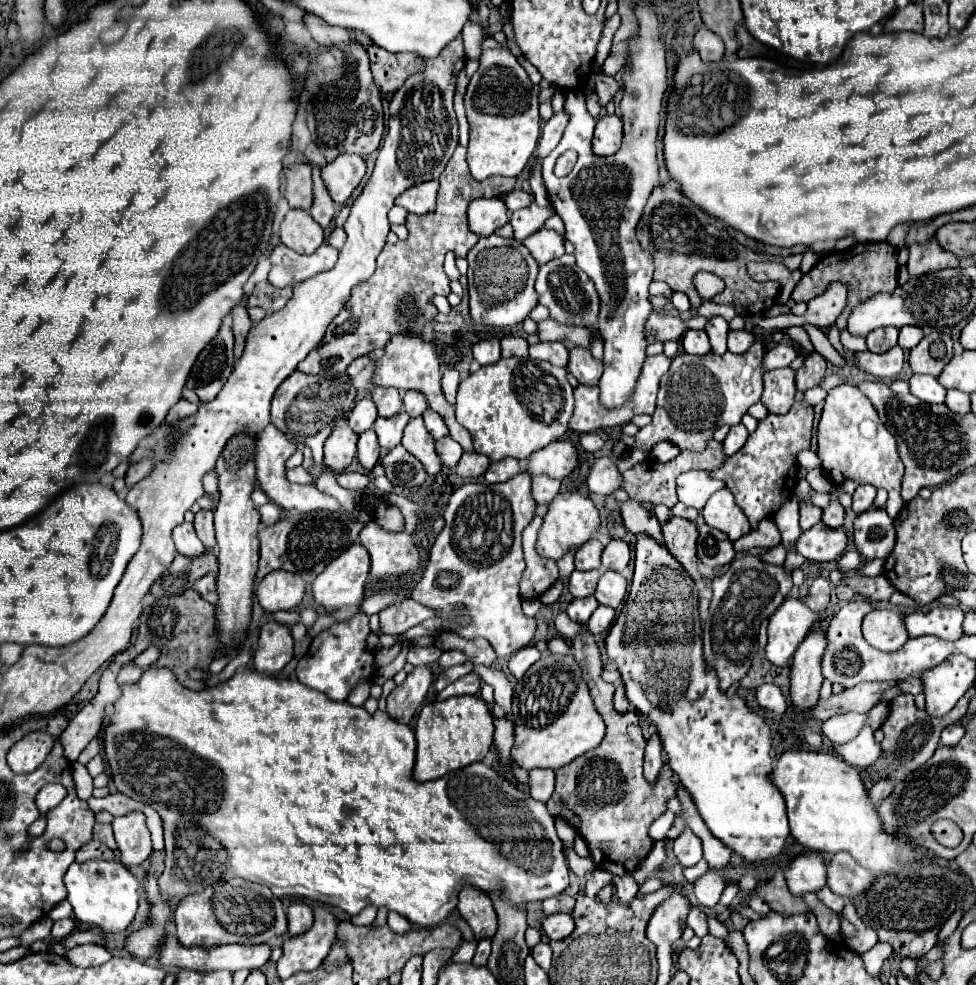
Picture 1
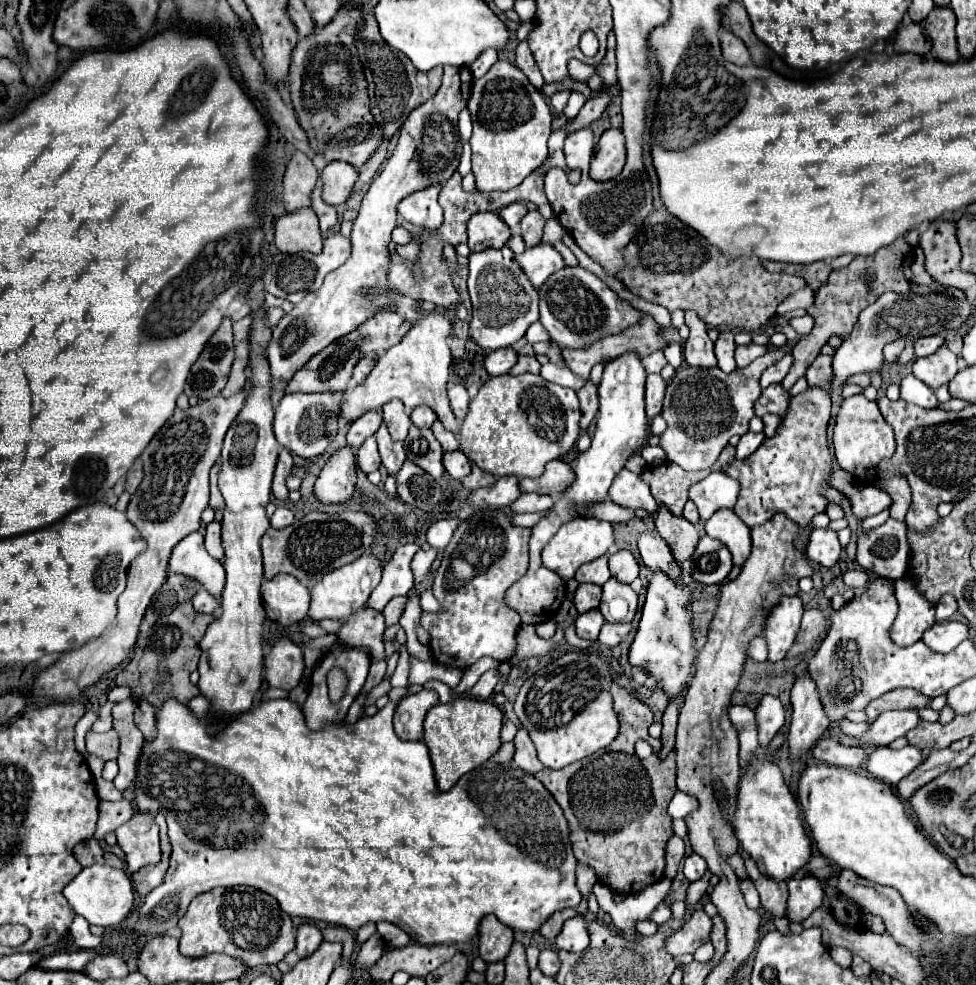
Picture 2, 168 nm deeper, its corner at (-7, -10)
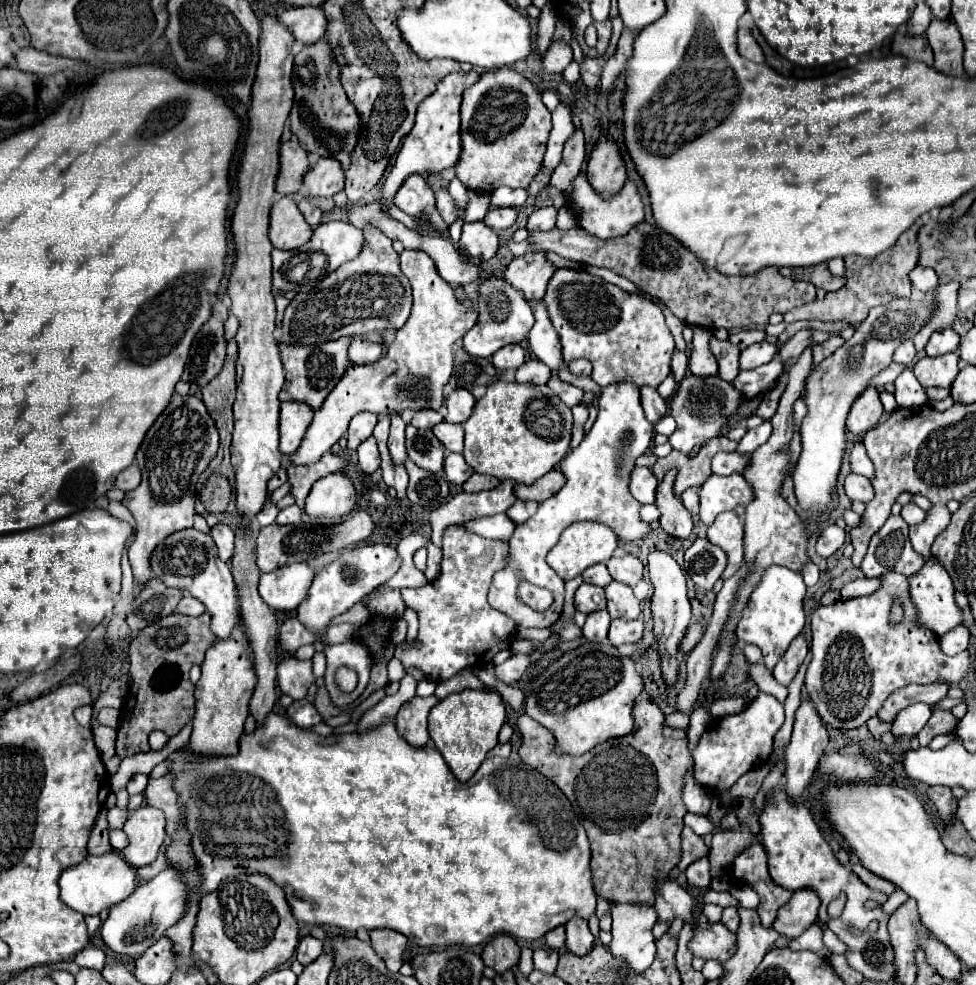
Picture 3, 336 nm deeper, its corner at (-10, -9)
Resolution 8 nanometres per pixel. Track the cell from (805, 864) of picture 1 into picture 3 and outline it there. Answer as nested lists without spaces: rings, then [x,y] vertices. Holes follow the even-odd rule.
[[[799,889],[793,893],[791,901],[779,909],[773,927],[787,939],[799,937],[809,925],[815,923],[819,911],[819,895],[811,889]]]

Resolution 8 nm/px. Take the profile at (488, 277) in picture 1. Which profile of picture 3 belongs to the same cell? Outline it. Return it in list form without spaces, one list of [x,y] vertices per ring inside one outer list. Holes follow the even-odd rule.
[[[489,275],[479,285],[479,319],[475,327],[465,333],[463,349],[473,357],[491,357],[501,347],[523,341],[533,323],[535,319],[531,313],[531,303],[523,297],[523,293],[519,293],[519,289],[513,285],[507,285],[505,277]]]

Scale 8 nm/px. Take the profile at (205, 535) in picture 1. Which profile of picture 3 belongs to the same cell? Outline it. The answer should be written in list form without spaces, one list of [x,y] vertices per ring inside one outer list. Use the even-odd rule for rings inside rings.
[[[219,523],[219,525],[211,527],[211,537],[213,537],[213,541],[215,541],[217,549],[219,549],[219,559],[229,561],[233,557],[233,551],[235,551],[235,545],[233,545],[235,531],[229,525]]]

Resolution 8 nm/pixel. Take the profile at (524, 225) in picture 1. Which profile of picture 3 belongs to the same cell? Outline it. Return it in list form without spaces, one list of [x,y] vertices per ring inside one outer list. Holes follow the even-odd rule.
[[[555,207],[535,209],[535,211],[529,215],[527,231],[549,231],[549,229],[555,227],[555,219],[557,219],[557,209],[555,209]]]

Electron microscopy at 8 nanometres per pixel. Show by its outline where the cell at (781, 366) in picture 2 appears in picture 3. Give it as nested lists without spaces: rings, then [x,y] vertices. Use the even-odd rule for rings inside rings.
[[[775,357],[773,361],[769,361],[767,365],[761,365],[759,369],[751,369],[751,371],[741,371],[733,385],[735,389],[739,389],[745,397],[753,399],[753,397],[761,397],[767,391],[771,391],[777,383],[779,377],[785,373],[783,363],[779,361],[779,357]]]

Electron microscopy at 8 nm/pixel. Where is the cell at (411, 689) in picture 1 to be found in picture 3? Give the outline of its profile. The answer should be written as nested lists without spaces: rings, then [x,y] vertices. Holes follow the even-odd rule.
[[[435,695],[431,697],[413,697],[411,701],[403,703],[395,723],[397,723],[397,731],[399,735],[413,747],[423,747],[429,741],[429,733],[427,733],[427,715],[431,711],[431,707],[439,703],[439,699]]]

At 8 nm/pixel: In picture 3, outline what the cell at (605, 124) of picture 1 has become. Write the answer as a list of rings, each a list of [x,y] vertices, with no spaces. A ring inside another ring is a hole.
[[[603,135],[597,141],[587,165],[587,179],[593,179],[591,185],[597,193],[603,193],[603,197],[619,193],[627,179],[627,167],[621,149],[611,135]]]

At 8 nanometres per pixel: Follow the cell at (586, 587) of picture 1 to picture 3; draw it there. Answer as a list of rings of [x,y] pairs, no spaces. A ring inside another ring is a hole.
[[[583,583],[575,593],[575,609],[585,615],[605,609],[605,591],[601,587]]]

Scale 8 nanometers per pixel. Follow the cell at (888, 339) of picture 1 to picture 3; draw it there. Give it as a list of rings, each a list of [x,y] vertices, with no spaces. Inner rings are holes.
[[[903,341],[903,343],[897,347],[897,351],[895,351],[895,355],[893,355],[893,361],[907,365],[907,363],[913,361],[913,357],[915,357],[913,341]]]

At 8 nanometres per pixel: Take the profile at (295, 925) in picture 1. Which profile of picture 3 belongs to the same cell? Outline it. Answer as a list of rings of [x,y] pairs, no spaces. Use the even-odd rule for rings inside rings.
[[[307,935],[307,937],[303,937],[303,939],[299,941],[299,947],[297,947],[295,957],[297,957],[299,963],[309,965],[309,963],[315,961],[321,953],[323,953],[323,941],[319,941],[319,939]]]

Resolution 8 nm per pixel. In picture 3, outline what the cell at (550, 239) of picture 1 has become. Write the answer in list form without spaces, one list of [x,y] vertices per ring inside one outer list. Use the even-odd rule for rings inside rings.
[[[531,251],[523,257],[515,257],[507,269],[505,279],[525,293],[527,301],[539,301],[545,295],[547,283],[555,273],[555,265],[547,259],[545,251]]]

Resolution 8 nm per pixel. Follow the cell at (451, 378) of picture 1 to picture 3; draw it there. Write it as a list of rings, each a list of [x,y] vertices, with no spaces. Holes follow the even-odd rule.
[[[455,389],[447,397],[447,417],[449,423],[463,423],[469,419],[475,405],[475,397],[467,389]]]

